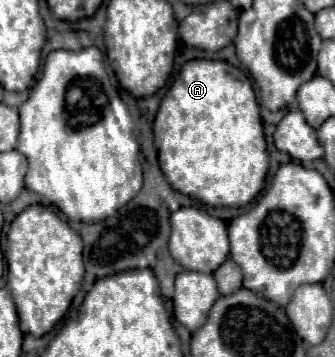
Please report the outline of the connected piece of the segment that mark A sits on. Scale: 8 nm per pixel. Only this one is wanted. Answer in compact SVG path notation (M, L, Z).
M189 60L161 100L153 122L154 144L158 148L160 169L169 184L191 198L199 198L210 207L244 207L261 192L269 168L269 154L263 138L263 124L253 88L239 80L227 62Z

